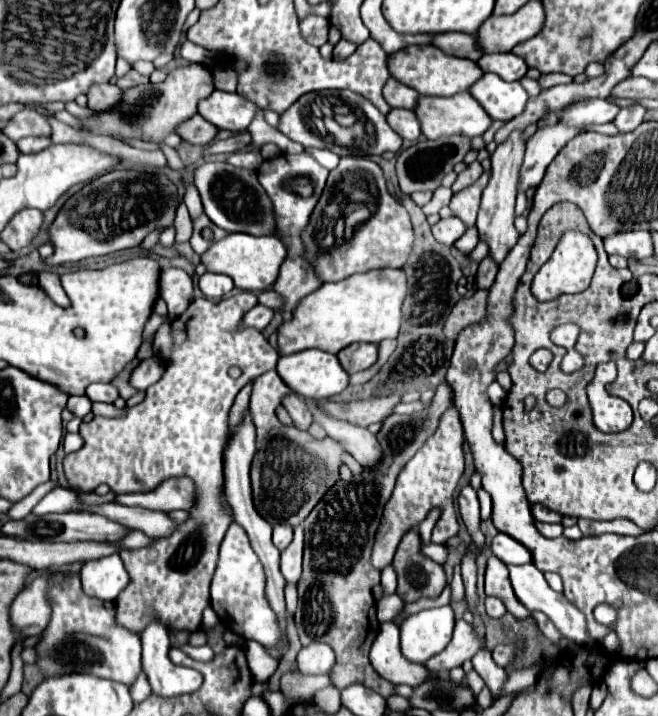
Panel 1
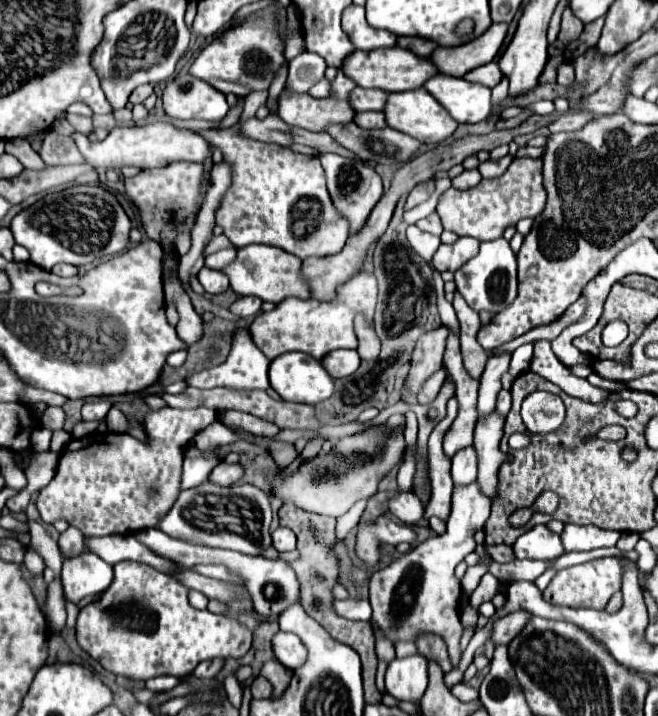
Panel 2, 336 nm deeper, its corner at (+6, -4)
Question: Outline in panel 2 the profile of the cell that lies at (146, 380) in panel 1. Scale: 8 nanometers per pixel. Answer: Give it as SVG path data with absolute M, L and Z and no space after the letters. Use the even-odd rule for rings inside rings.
M92 398L82 406L82 420L102 420L110 410L110 402L106 398Z

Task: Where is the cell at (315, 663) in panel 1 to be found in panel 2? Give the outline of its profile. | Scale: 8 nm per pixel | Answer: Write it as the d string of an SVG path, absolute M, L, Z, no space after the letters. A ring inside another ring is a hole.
M282 630L276 632L272 638L272 650L278 662L282 662L290 670L296 670L306 660L306 648L296 634L288 634Z

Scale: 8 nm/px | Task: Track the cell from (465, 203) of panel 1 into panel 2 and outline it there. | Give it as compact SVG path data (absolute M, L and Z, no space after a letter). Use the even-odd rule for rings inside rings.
M514 158L510 168L498 178L484 178L478 186L474 186L470 190L448 188L440 196L436 212L442 220L444 230L456 232L458 236L472 236L472 238L484 242L484 240L500 238L508 226L516 226L516 222L522 220L522 218L536 218L544 210L544 204L546 204L546 190L544 190L544 182L542 182L542 160Z

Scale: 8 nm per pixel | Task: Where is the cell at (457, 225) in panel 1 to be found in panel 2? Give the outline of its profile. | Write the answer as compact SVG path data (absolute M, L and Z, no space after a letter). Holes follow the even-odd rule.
M408 226L406 238L408 238L410 246L414 248L414 252L416 252L420 258L424 258L426 262L432 260L434 252L436 252L438 246L440 246L440 238L438 238L438 236L428 234L428 232L420 230L418 226Z

